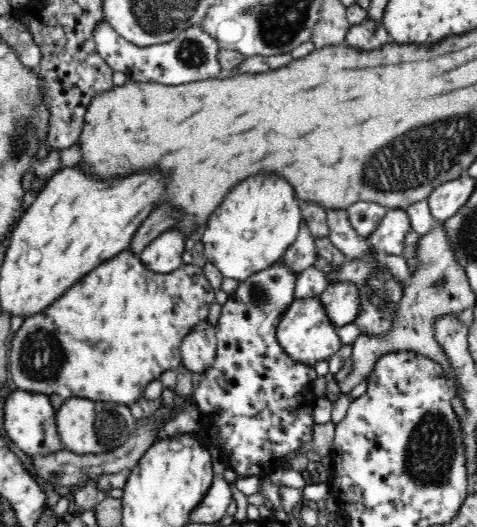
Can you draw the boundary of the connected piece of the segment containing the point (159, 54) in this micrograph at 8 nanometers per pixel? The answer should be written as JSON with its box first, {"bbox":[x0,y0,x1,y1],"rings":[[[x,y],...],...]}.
{"bbox":[92,18,221,85],"rings":[[[105,18],[97,20],[92,26],[93,42],[99,55],[114,71],[125,73],[129,80],[161,85],[183,85],[221,75],[221,67],[216,58],[219,44],[209,38],[200,26],[185,29],[176,39],[168,43],[149,47],[138,47],[122,39]]]}

